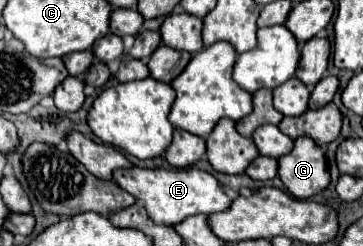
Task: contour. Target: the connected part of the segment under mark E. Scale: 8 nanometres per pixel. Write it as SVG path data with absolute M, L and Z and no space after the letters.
M120 168L112 174L114 182L132 194L136 200L144 202L144 208L148 210L148 216L156 224L174 226L182 222L186 216L192 214L212 214L212 212L224 212L230 206L230 198L220 190L220 182L198 168L184 168L184 170L164 170L164 168Z

